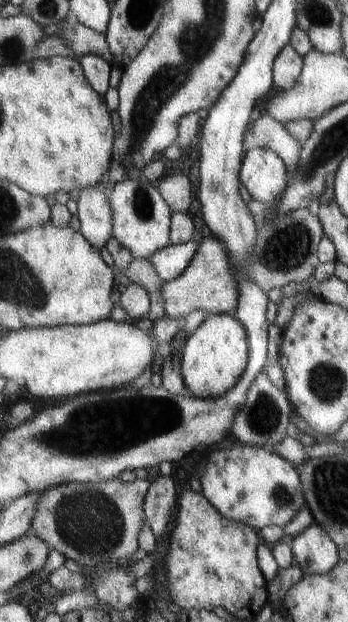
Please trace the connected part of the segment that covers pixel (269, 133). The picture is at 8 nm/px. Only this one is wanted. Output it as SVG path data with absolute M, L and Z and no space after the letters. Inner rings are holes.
M269 114L259 117L250 125L244 137L244 148L246 151L255 148L273 150L284 159L290 173L298 170L302 152L300 141Z

